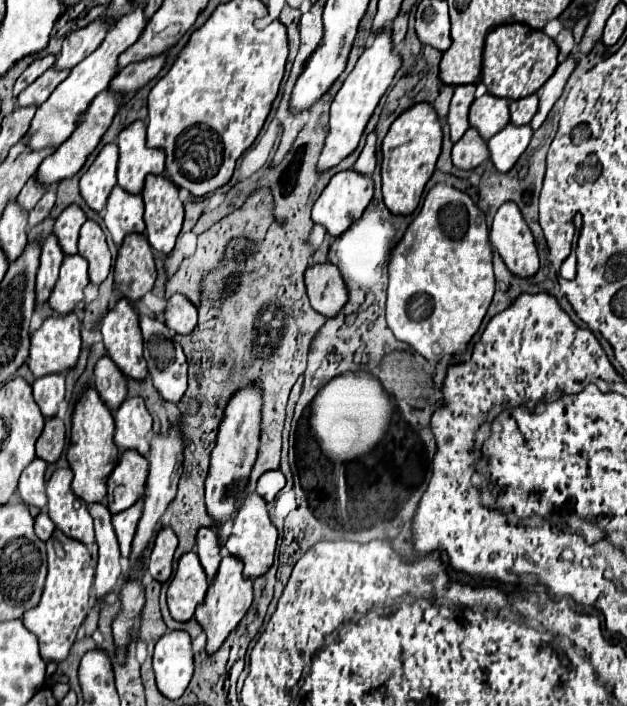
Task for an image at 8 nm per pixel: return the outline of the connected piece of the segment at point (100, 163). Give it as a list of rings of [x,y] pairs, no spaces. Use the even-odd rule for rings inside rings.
[[[107,144],[97,160],[91,164],[91,168],[81,176],[79,190],[87,206],[95,212],[101,212],[105,208],[105,202],[117,184],[115,180],[117,170],[117,144]]]

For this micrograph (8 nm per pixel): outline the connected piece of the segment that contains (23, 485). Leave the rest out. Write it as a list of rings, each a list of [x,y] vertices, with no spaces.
[[[35,458],[21,474],[19,478],[19,496],[25,504],[35,506],[43,510],[47,506],[47,496],[45,496],[45,468],[47,464],[39,458]]]

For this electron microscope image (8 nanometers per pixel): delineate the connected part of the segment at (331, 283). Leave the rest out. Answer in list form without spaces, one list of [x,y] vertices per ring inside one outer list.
[[[315,264],[305,272],[307,296],[315,312],[333,318],[347,304],[347,286],[341,272],[331,264]]]

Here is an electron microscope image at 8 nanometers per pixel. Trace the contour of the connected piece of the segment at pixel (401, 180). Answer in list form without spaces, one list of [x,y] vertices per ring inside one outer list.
[[[417,104],[403,112],[387,132],[383,140],[383,202],[391,214],[413,214],[423,188],[429,182],[435,162],[441,154],[441,124],[435,110],[429,104]]]

